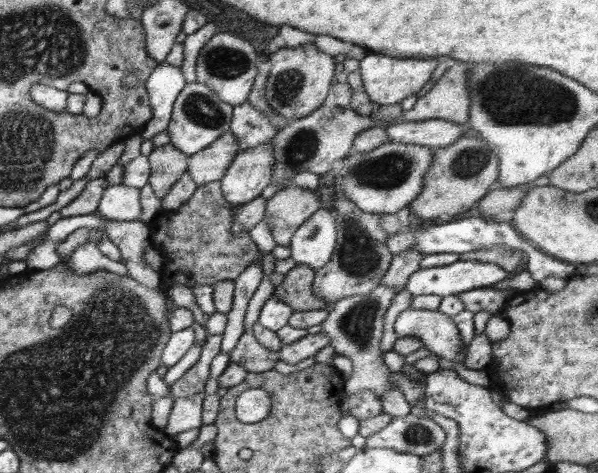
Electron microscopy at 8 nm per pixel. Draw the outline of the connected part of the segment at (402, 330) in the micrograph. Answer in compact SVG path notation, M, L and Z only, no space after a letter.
M409 307L401 311L397 316L394 330L398 338L416 337L431 354L464 364L468 349L464 349L464 343L462 343L462 339L460 339L460 333L454 326L454 323L451 323L449 317L450 316L441 313L439 310L430 311L412 309Z

